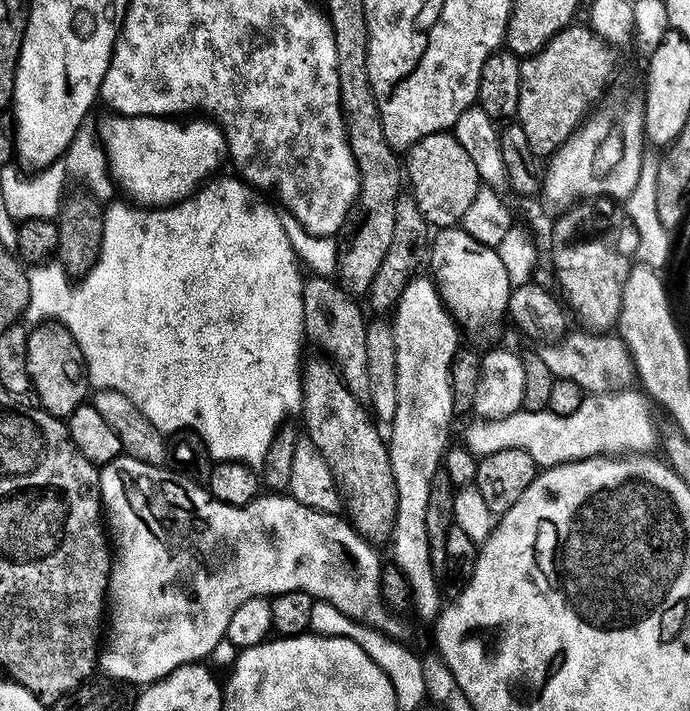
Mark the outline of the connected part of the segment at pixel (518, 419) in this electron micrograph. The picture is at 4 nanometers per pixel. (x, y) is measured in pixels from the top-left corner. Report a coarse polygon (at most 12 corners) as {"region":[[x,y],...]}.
{"region":[[643,391],[585,395],[569,417],[477,419],[477,458],[526,450],[544,470],[648,454]]}

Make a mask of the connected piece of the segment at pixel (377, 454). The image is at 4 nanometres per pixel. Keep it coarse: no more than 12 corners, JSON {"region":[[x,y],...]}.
{"region":[[331,359],[307,365],[307,435],[355,529],[393,539],[389,445]]}

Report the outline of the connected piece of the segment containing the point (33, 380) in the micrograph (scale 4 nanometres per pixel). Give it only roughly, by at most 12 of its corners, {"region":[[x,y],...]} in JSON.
{"region":[[66,328],[29,331],[39,407],[67,421],[89,403],[84,355]]}

